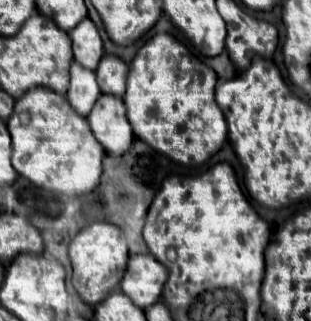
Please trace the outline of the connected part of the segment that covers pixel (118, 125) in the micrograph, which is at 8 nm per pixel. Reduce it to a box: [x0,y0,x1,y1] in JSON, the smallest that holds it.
[88,93,134,155]

